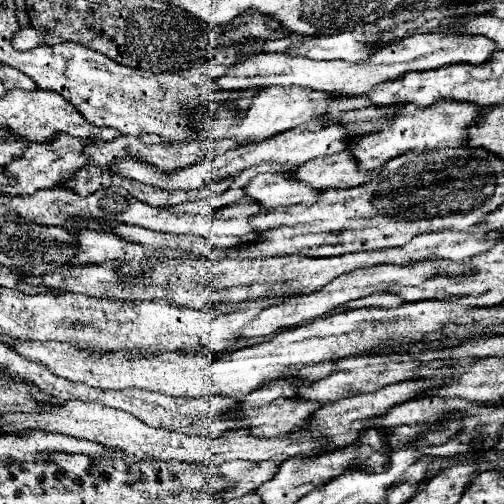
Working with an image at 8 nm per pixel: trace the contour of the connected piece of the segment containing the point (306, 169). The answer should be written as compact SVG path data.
M338 152L338 154L332 154L332 156L324 156L324 158L316 158L316 160L306 162L296 172L292 172L292 176L294 176L294 180L300 180L304 184L310 184L312 188L322 190L322 188L352 188L352 186L358 186L358 184L364 184L366 180L370 180L370 176L374 176L376 172L378 170L358 172L350 152Z

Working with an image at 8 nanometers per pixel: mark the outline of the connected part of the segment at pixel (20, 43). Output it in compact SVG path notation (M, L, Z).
M22 28L14 38L14 48L18 48L18 50L36 48L36 46L44 44L46 36L48 36L48 30L44 30L44 28L40 28L40 30L38 28Z

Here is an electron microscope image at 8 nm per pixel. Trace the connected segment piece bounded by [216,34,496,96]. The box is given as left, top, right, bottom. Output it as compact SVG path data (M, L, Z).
M414 34L400 42L386 44L370 62L350 64L344 60L310 60L304 56L294 56L288 52L262 52L248 56L244 62L230 66L228 74L216 80L218 88L222 90L252 90L254 95L270 86L302 86L312 90L326 90L326 92L344 92L344 94L368 94L370 90L378 88L384 82L400 80L410 70L430 70L452 62L470 62L480 64L488 60L494 52L494 42L486 40L484 36L454 36L454 34Z

